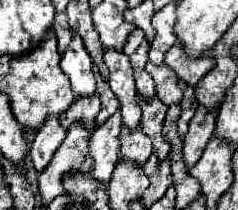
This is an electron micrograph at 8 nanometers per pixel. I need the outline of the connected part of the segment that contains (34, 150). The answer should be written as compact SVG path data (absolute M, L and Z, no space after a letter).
M51 116L35 134L33 146L31 146L31 160L37 172L43 172L47 168L47 164L51 162L53 154L57 152L57 148L61 146L61 142L65 140L67 130L61 128L59 120L55 116Z

